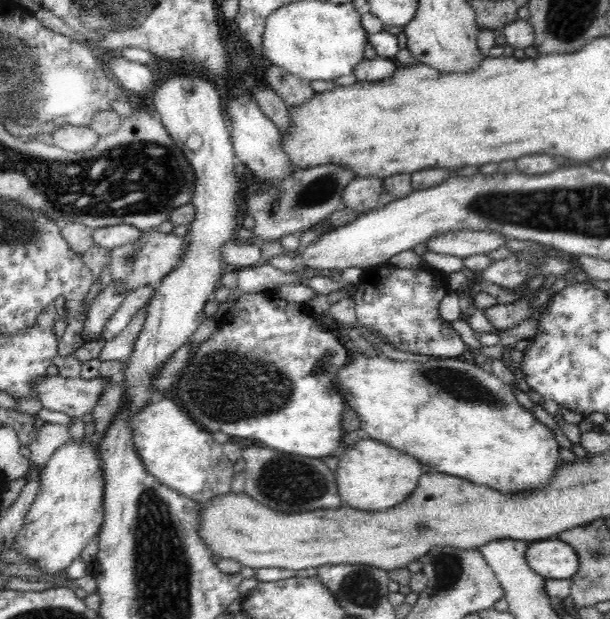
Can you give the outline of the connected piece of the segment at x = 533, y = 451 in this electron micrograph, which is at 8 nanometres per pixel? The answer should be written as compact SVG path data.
M358 353L355 358L351 358L350 361L347 360L347 364L343 368L339 368L339 372L335 374L335 377L337 377L337 387L339 387L341 395L345 397L346 406L357 411L357 415L361 419L361 430L366 438L378 440L409 456L414 456L421 464L430 466L431 471L458 476L459 478L472 481L473 484L484 484L493 490L497 490L497 492L503 492L503 494L517 494L517 492L537 490L539 486L547 486L549 480L553 478L557 466L559 466L560 446L555 439L553 431L543 424L543 422L539 421L532 411L524 408L517 401L511 387L493 375L490 369L486 369L484 365L480 366L464 357L436 358L424 363L417 363L389 359L389 357L384 357L382 354L379 357L375 357L374 355L370 357Z

